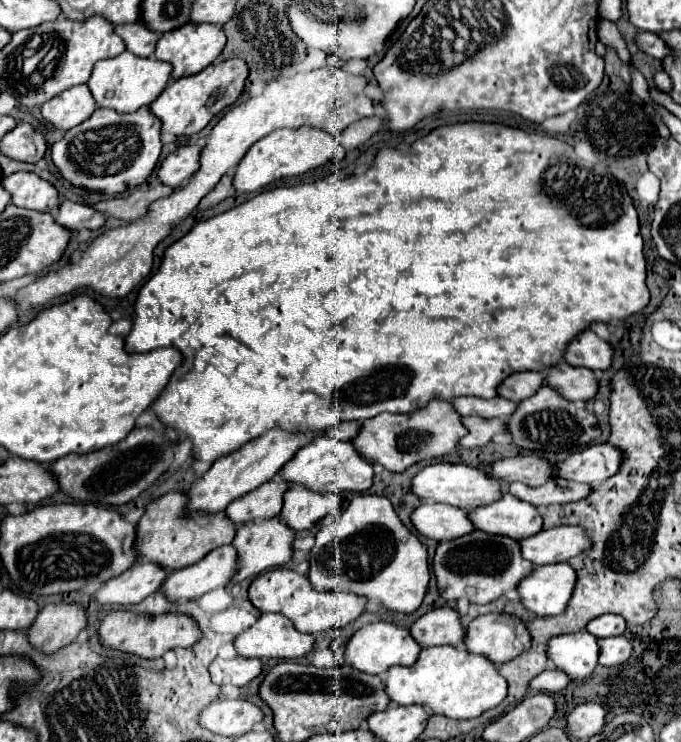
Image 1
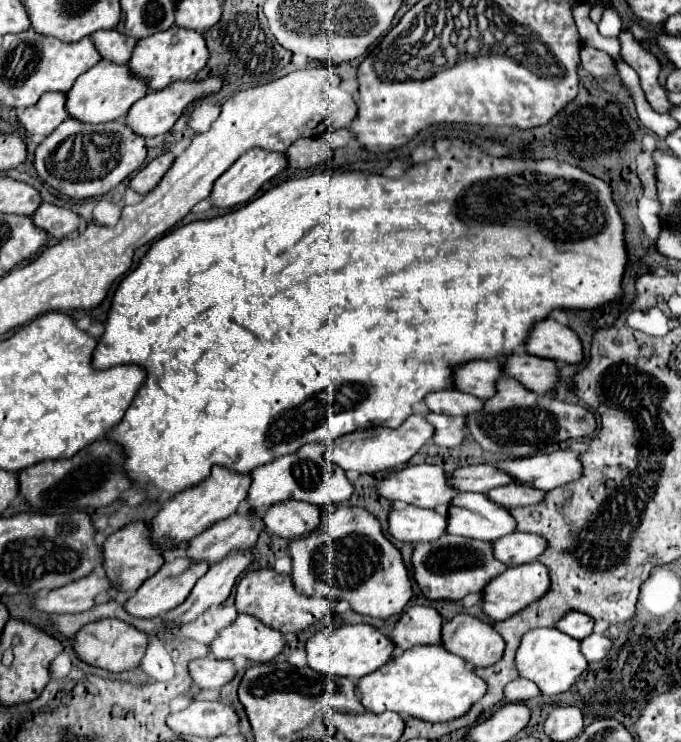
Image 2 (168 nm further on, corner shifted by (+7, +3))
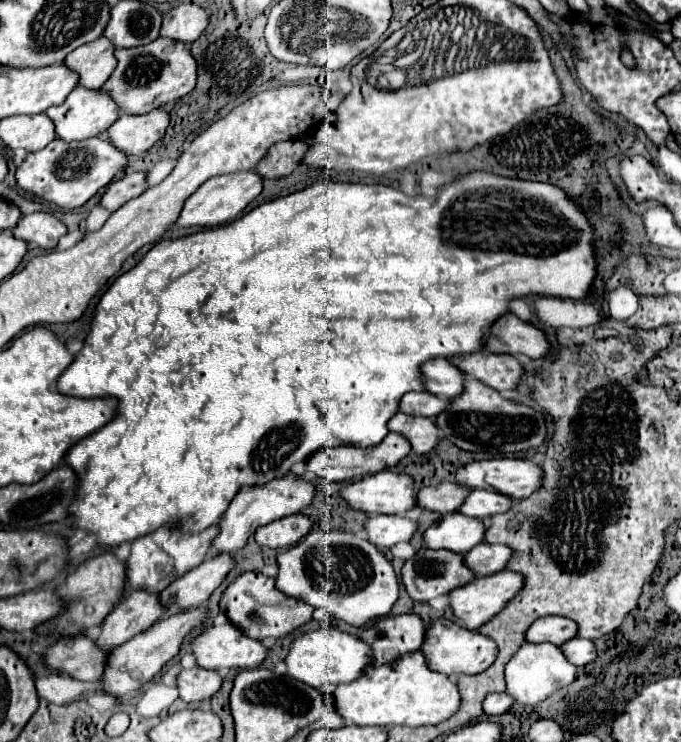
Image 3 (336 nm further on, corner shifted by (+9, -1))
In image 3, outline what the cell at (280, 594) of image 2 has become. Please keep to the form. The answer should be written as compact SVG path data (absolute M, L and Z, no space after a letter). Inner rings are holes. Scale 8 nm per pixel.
M254 571L242 573L240 577L236 577L236 581L224 591L222 609L238 629L242 629L248 637L254 637L260 641L266 637L282 639L290 635L298 627L308 623L314 613L314 607L306 605L304 601L296 601L294 597L288 597L282 591L278 591L274 577L266 577Z

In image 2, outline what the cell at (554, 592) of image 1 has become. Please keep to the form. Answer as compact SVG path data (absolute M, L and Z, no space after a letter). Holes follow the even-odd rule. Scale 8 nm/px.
M524 563L524 565L516 565L516 567L508 567L504 573L500 573L498 577L494 577L486 587L484 587L484 595L482 595L482 611L494 619L494 621L504 621L508 617L512 617L514 613L518 613L520 609L524 609L526 605L534 603L536 599L540 599L550 587L550 577L548 577L548 569L538 563Z

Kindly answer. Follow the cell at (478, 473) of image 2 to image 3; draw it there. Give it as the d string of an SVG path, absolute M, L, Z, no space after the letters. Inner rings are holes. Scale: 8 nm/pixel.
M440 483L436 487L422 487L418 491L418 505L422 509L430 509L436 513L454 513L464 499L468 497L466 493L470 493L470 487L460 485L460 483Z

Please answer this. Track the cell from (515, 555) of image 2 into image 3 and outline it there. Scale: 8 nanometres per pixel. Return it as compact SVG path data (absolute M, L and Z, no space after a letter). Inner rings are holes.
M482 543L474 547L470 553L464 555L466 565L474 569L478 575L492 575L506 569L508 561L512 559L512 549L508 545L490 545Z

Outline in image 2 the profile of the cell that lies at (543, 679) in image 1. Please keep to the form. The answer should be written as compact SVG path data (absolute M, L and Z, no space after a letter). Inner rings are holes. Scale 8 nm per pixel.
M518 677L518 679L514 679L512 683L508 683L506 687L504 687L504 701L506 703L512 703L512 701L528 701L528 699L532 699L532 697L538 697L540 695L540 691L538 691L538 687L532 683L532 681L526 681L526 679L522 679L522 677Z

